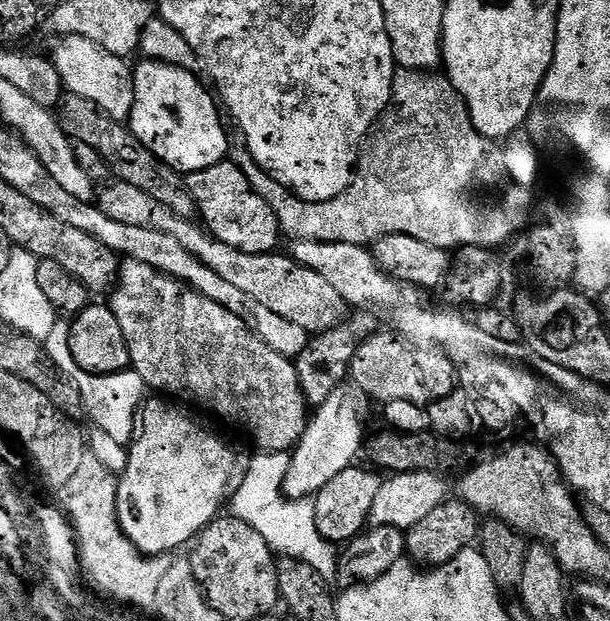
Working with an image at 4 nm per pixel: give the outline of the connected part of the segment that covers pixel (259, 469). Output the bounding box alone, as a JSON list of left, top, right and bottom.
[231,453,339,576]

